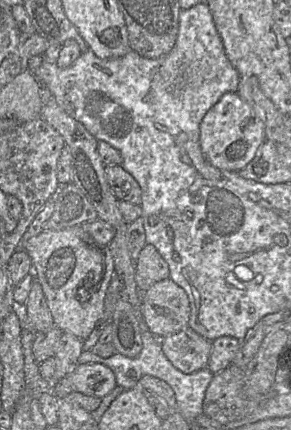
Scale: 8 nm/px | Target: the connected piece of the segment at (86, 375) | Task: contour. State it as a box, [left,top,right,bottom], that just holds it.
[67,363,117,399]

